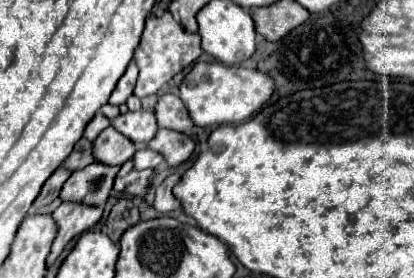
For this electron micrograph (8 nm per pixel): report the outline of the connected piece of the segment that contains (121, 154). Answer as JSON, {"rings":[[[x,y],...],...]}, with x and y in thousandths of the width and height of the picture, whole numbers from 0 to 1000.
{"rings":[[[271,453],[246,468],[246,482],[227,511],[227,561],[246,590],[290,597],[290,590],[309,583],[324,561],[324,547],[329,547],[329,518],[319,504],[309,504],[304,489],[295,489],[290,475],[280,475],[280,460],[271,460]]]}

